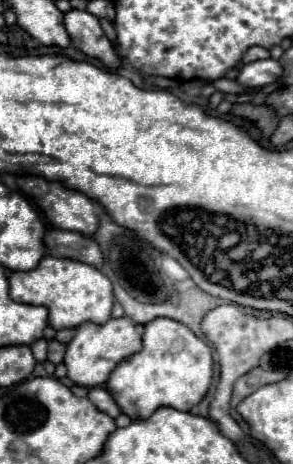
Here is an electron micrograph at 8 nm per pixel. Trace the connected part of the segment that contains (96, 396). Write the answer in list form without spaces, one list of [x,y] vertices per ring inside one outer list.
[[[93,387],[93,389],[89,389],[87,397],[93,401],[93,405],[95,405],[99,411],[107,413],[107,415],[113,417],[113,419],[121,413],[119,405],[115,403],[115,399],[111,397],[111,393],[109,393],[105,387]]]

